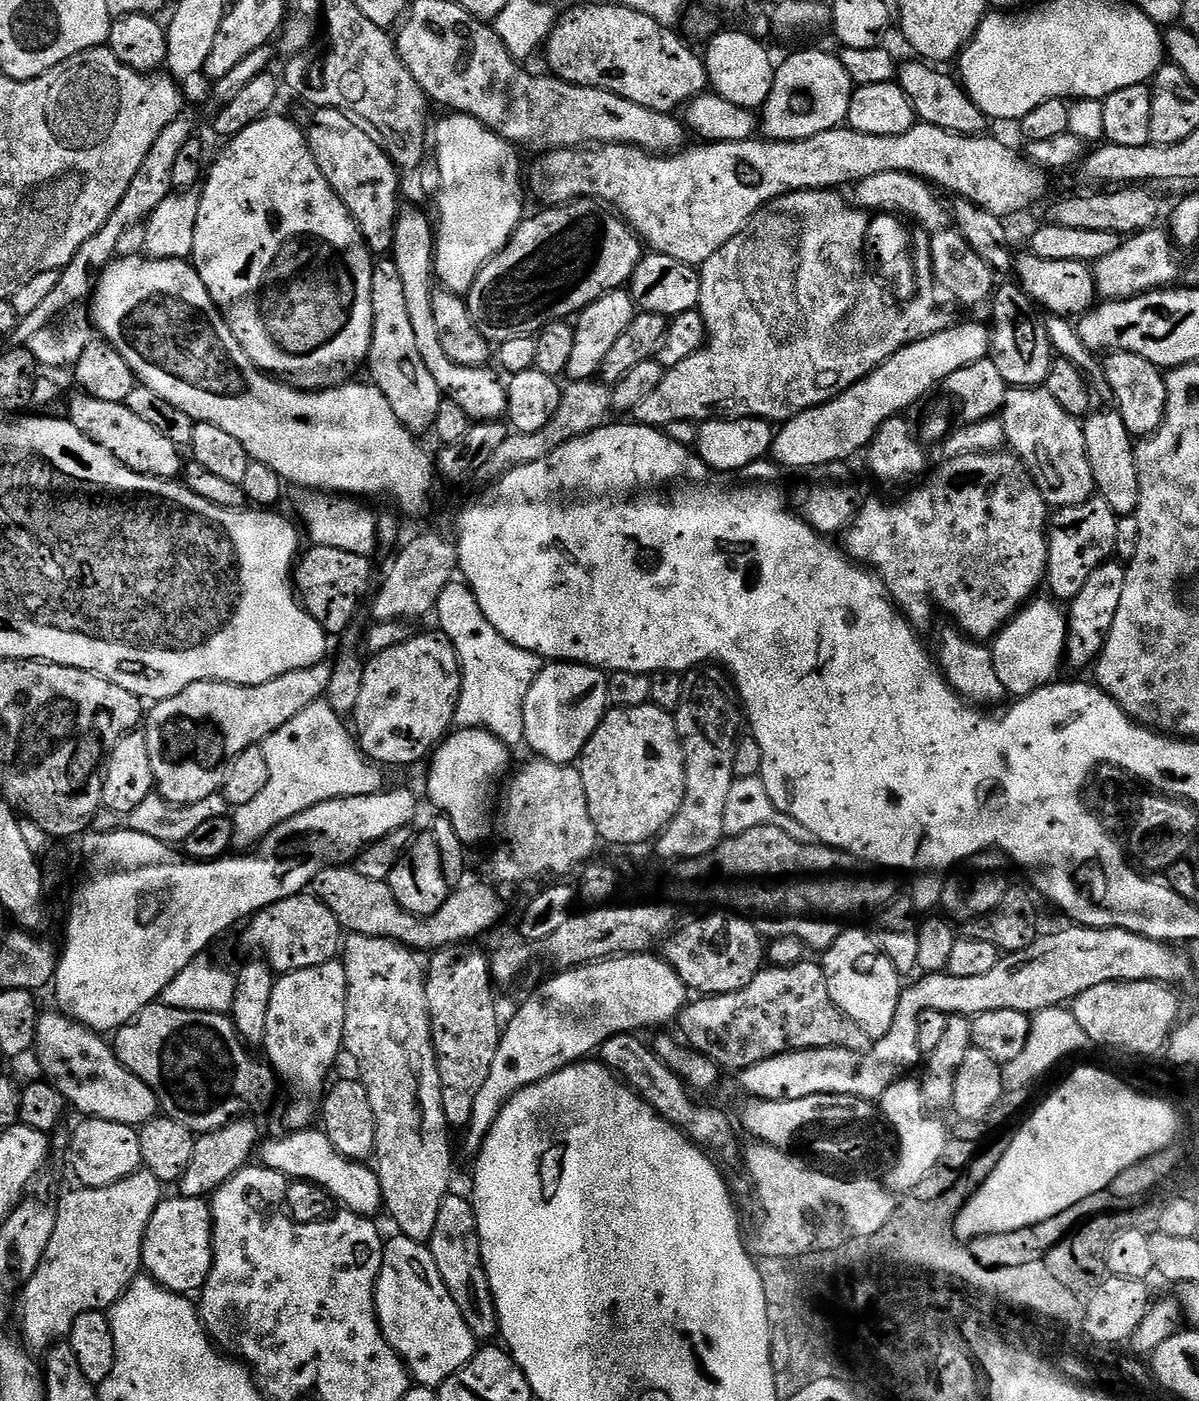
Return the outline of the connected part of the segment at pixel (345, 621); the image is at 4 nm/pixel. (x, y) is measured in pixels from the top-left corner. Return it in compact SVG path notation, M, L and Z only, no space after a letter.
M318 544L309 549L309 552L307 549L296 561L294 569L296 594L307 612L322 625L329 637L336 638L355 622L360 607L363 604L365 607L373 591L373 561L362 554L350 554L350 550L334 546Z

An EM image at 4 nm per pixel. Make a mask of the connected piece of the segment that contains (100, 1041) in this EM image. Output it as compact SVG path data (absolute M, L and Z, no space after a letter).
M59 1010L45 1011L41 1015L38 1026L36 1027L36 1042L34 1045L34 1056L40 1059L40 1068L49 1084L56 1085L60 1095L64 1097L69 1105L72 1104L78 1111L84 1112L85 1117L95 1118L98 1120L109 1120L110 1122L122 1122L139 1126L145 1124L147 1120L153 1120L158 1114L158 1105L156 1095L150 1086L146 1086L146 1082L142 1082L130 1070L126 1070L126 1066L116 1056L115 1047L111 1043L108 1044L103 1035L93 1032L91 1028L87 1028L84 1024L73 1020L71 1016L64 1015Z

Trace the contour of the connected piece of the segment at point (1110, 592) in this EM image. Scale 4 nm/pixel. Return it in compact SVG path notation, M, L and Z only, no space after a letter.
M1113 558L1098 566L1094 574L1090 574L1090 579L1087 580L1086 587L1079 592L1078 598L1074 598L1067 605L1068 641L1064 647L1067 667L1091 669L1095 665L1110 634L1110 626L1114 626L1114 614L1118 614L1124 583L1126 567L1119 559Z

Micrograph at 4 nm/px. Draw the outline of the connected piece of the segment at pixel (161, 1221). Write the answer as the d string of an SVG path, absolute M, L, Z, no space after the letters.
M173 1196L173 1200L161 1199L160 1205L150 1218L150 1226L146 1226L142 1242L142 1268L167 1292L196 1294L204 1287L212 1269L212 1206L207 1199L199 1196Z

